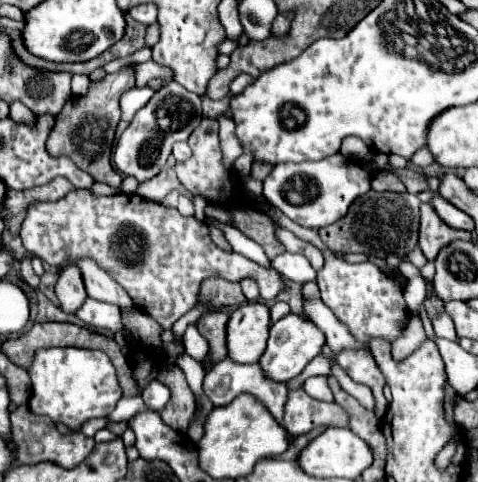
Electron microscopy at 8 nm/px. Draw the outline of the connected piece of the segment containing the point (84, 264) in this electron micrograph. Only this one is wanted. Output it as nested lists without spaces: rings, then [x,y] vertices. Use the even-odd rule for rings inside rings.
[[[78,260],[76,264],[82,270],[82,278],[84,278],[86,292],[90,298],[114,304],[124,312],[130,312],[136,308],[130,296],[124,292],[124,288],[118,286],[102,268],[98,268],[94,260]]]

